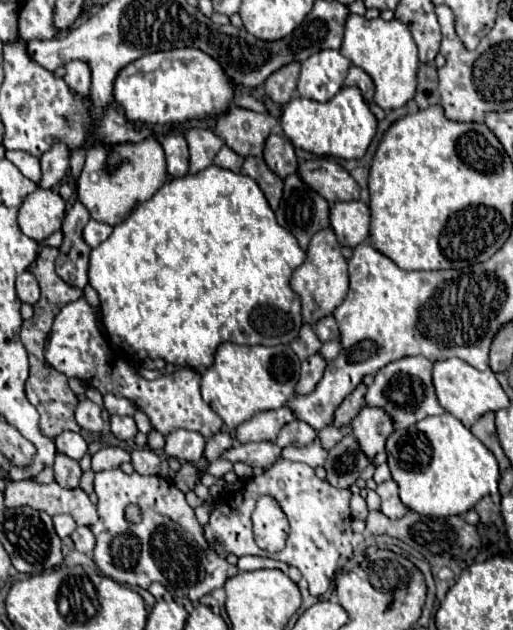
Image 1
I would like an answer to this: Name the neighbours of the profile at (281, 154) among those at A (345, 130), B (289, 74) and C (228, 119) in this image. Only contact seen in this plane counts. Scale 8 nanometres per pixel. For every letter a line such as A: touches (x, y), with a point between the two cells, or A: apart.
A: touches (286, 138)
B: apart
C: touches (264, 142)

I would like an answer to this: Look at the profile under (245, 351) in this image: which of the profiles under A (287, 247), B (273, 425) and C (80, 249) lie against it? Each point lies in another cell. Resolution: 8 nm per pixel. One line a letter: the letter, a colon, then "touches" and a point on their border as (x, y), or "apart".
A: touches (241, 344)
B: touches (256, 414)
C: apart

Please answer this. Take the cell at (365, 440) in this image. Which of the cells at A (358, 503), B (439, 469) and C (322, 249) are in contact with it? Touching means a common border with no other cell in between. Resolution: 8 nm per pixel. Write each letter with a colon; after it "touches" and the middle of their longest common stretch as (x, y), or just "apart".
A: apart
B: touches (387, 438)
C: apart

